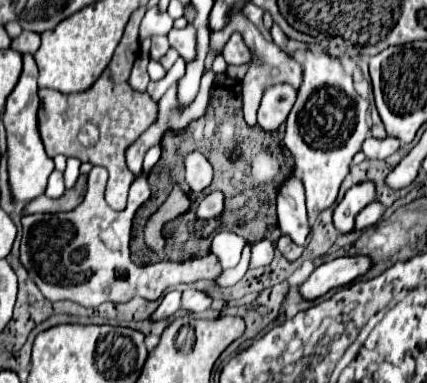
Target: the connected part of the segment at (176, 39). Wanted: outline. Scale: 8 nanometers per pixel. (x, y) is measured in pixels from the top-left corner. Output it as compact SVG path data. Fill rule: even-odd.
M189 24L187 28L183 30L177 30L173 28L169 32L169 42L171 46L181 54L181 58L189 64L191 58L197 58L197 46L195 46L195 36L197 36L197 30Z

